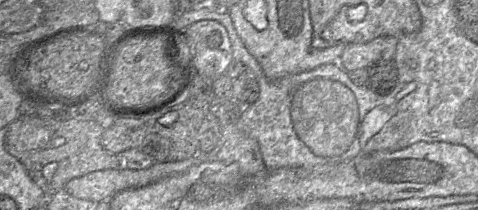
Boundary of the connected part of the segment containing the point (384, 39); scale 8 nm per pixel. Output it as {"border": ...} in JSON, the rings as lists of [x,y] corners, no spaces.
{"border":[[[380,36],[366,43],[346,44],[337,63],[346,72],[394,59],[398,37]]]}

